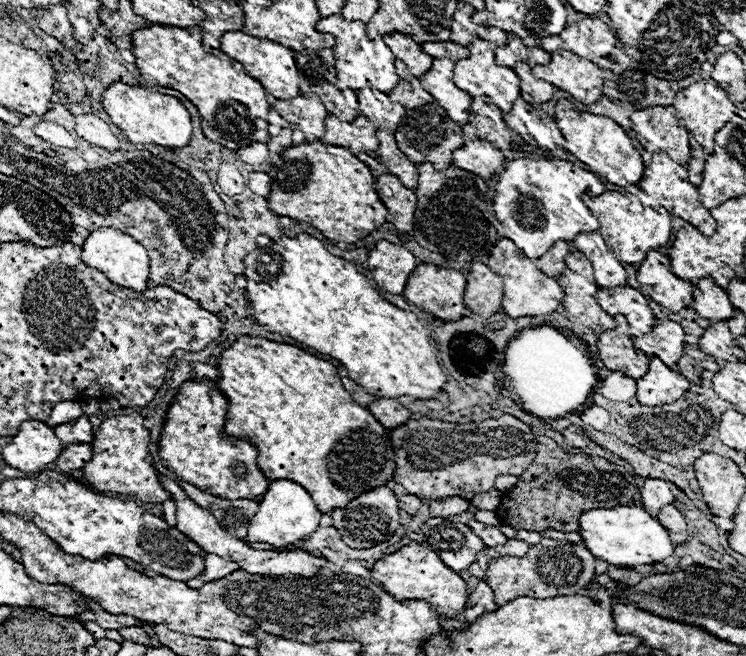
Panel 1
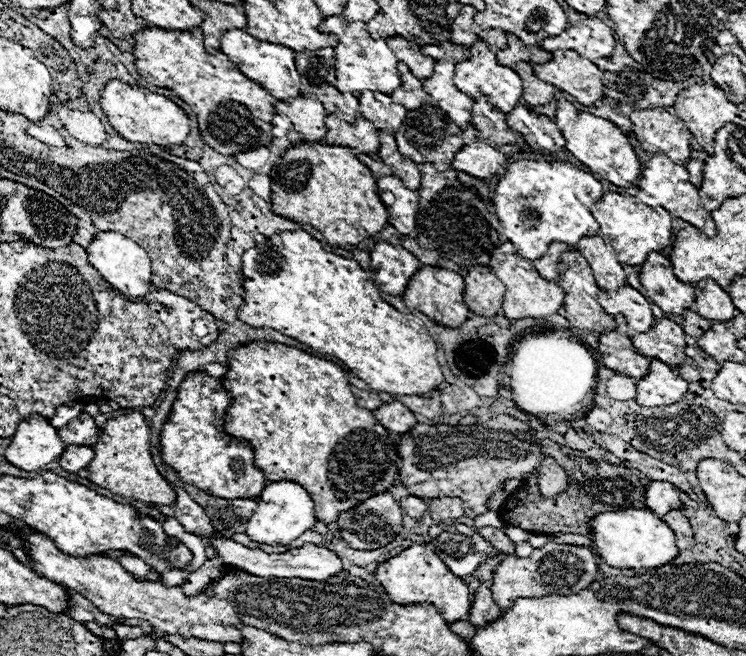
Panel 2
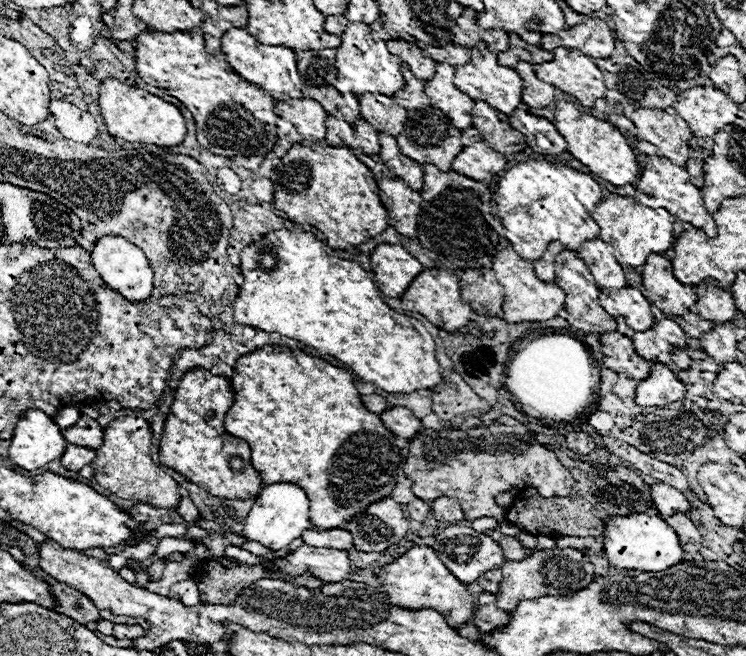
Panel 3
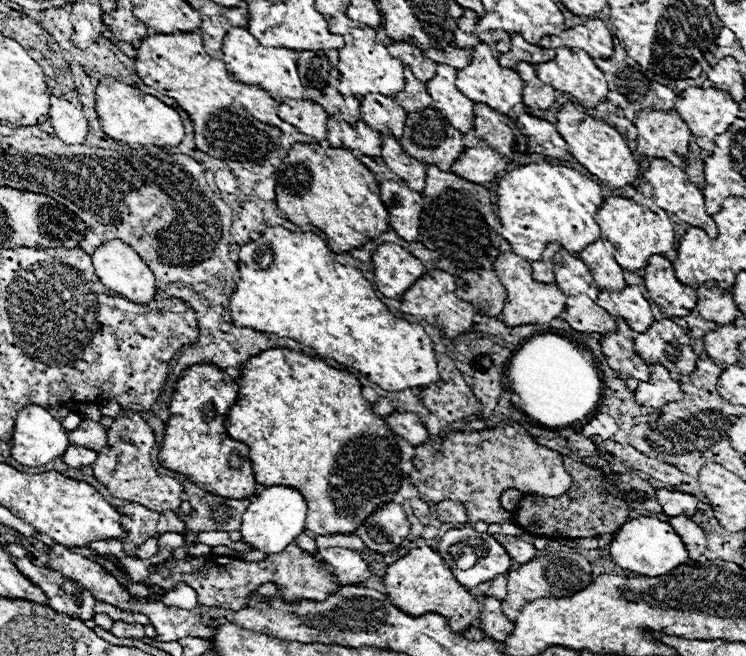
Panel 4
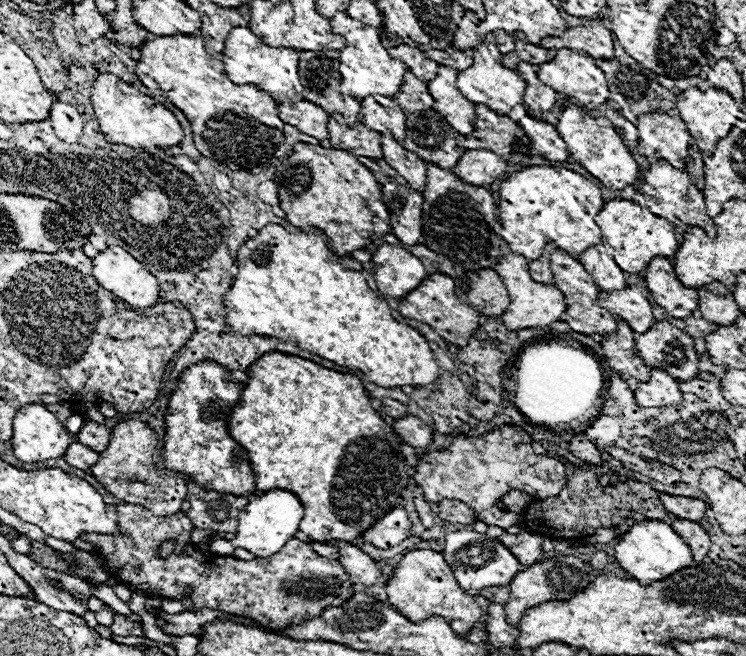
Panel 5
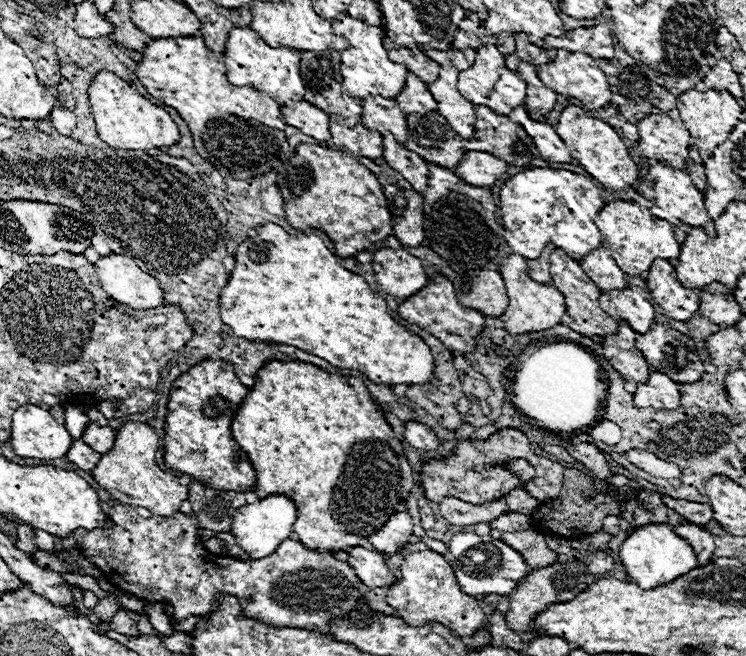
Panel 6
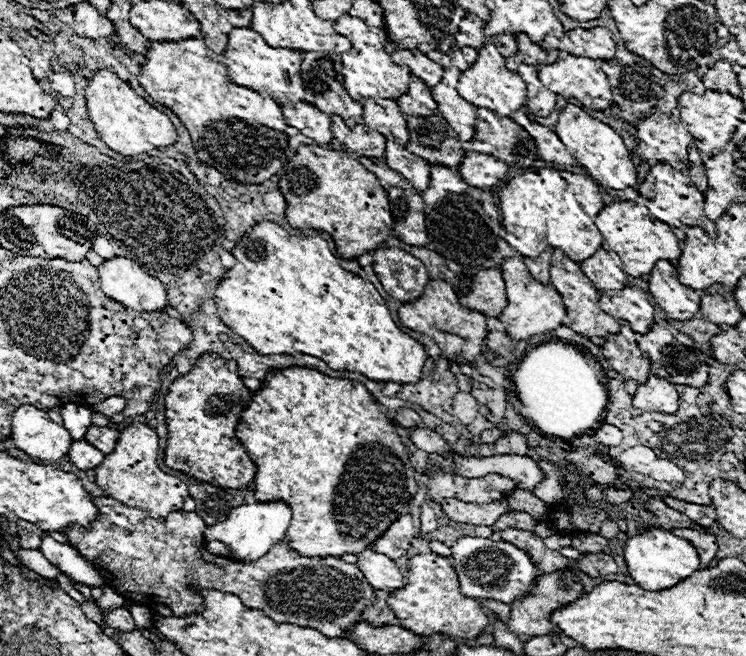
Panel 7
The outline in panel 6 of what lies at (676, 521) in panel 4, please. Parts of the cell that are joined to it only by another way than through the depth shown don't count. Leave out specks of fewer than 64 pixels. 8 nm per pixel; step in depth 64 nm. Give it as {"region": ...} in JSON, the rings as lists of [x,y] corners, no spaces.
{"region":[[[696,524],[674,526],[672,530],[684,540],[690,540],[690,546],[694,548],[694,552],[698,552],[698,564],[700,566],[704,566],[704,564],[708,564],[712,560],[716,544],[714,544],[714,536],[708,530],[696,526]]]}

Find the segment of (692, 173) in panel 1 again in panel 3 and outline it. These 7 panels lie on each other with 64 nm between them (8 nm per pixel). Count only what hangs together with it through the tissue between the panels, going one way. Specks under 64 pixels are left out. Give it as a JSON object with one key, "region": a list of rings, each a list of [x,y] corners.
{"region":[[[690,158],[688,162],[686,162],[686,170],[688,170],[688,174],[690,174],[690,182],[692,184],[698,184],[698,188],[704,184],[704,176],[702,176],[702,162],[700,160],[694,160],[694,158]]]}

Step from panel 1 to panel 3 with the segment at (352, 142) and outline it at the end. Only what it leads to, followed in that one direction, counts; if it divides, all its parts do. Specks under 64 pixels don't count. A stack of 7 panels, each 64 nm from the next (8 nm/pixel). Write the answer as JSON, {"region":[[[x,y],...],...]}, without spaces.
{"region":[[[328,116],[326,128],[328,128],[328,134],[326,134],[328,146],[348,146],[354,152],[362,150],[362,154],[366,156],[380,152],[378,132],[364,120],[362,120],[362,126],[358,128],[356,124],[348,124],[344,120]]]}

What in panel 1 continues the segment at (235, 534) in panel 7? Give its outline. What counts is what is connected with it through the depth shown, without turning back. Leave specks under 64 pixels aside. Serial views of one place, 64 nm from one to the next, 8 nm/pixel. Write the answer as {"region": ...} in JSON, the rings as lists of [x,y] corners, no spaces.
{"region":[[[278,480],[278,482],[272,482],[266,494],[262,496],[260,510],[250,520],[246,542],[266,542],[272,546],[286,546],[294,540],[310,536],[318,528],[320,518],[322,514],[318,512],[308,490],[304,490],[300,484],[292,480]]]}

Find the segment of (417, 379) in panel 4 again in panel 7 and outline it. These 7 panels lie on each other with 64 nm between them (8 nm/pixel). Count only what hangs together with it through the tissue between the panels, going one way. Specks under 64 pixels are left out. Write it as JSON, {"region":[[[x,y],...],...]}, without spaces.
{"region":[[[264,220],[254,224],[236,242],[232,254],[236,264],[226,270],[216,288],[216,306],[228,328],[242,336],[258,354],[270,356],[302,352],[324,360],[332,370],[360,372],[376,382],[414,384],[422,374],[426,358],[424,348],[394,324],[384,298],[372,282],[340,268],[340,260],[332,254],[324,238],[290,236],[280,224]]]}

